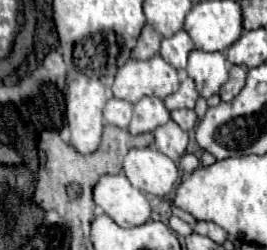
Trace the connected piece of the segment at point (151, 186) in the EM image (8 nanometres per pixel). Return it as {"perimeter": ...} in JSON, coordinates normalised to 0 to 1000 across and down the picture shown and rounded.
{"perimeter":[[[491,592],[461,648],[483,728],[543,776],[625,784],[670,720],[670,680],[618,616],[558,592]]]}

